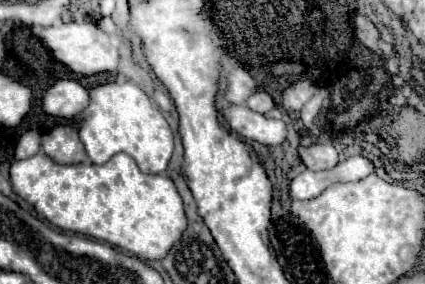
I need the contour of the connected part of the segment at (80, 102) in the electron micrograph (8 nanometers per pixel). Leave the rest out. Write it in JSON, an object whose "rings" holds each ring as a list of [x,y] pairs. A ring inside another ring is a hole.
{"rings":[[[72,79],[56,81],[42,95],[42,109],[46,115],[58,119],[72,119],[88,105],[88,91]]]}

